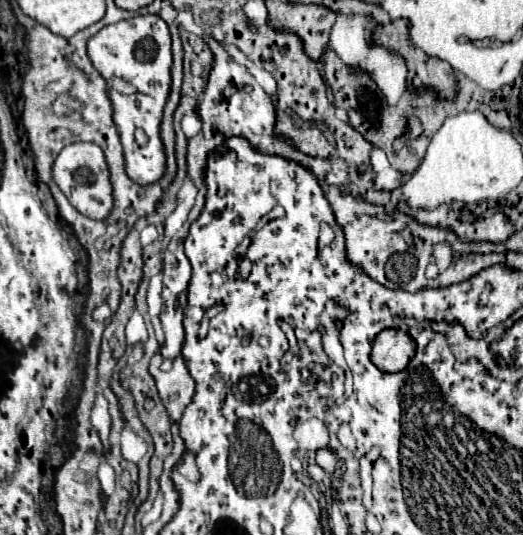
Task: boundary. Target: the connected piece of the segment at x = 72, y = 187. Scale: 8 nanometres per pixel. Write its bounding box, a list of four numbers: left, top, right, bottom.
[53,142,113,220]

